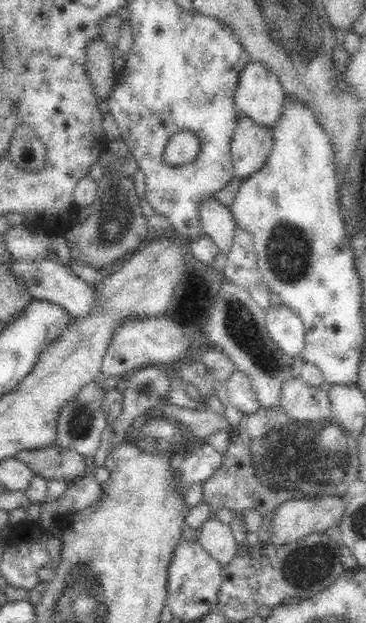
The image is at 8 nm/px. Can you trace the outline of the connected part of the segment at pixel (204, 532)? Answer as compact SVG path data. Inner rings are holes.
M212 517L212 519L206 519L204 525L198 529L196 533L196 539L202 543L202 547L216 559L220 561L222 565L230 563L232 557L236 555L238 551L238 541L234 539L234 533L232 533L232 527L222 523L218 517Z

